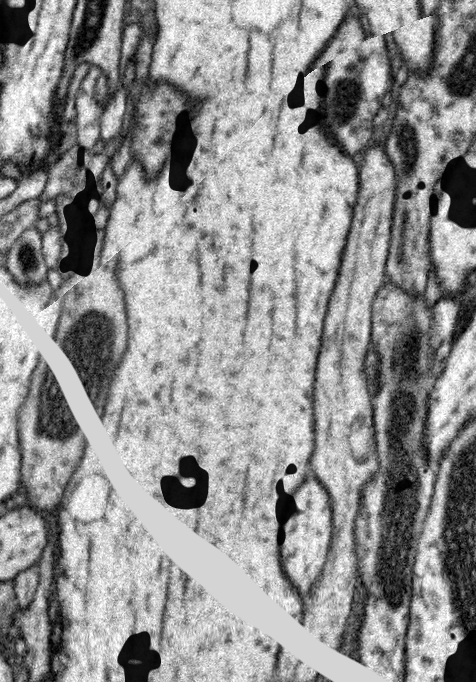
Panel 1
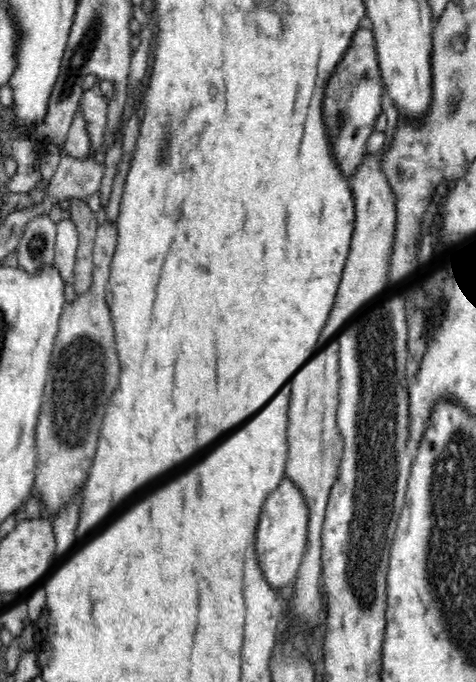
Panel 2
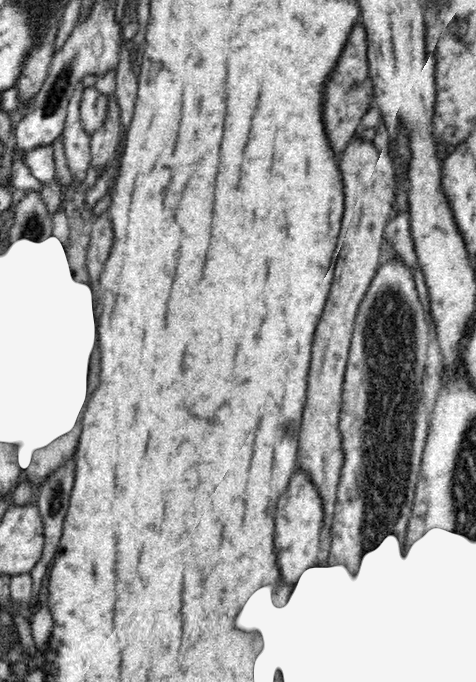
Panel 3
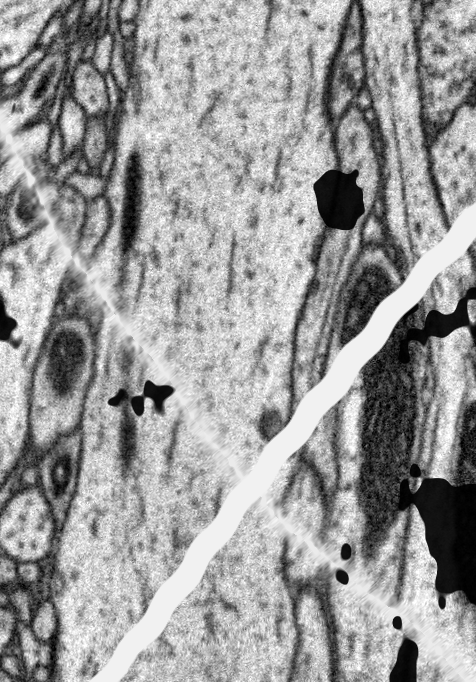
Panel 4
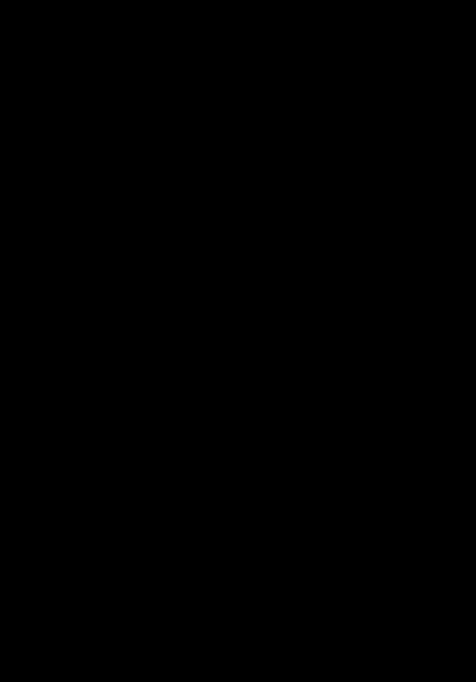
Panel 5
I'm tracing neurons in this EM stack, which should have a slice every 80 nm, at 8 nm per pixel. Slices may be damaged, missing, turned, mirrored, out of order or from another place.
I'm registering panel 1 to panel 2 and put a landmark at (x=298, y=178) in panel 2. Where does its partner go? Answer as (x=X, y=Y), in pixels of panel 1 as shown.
(x=307, y=152)

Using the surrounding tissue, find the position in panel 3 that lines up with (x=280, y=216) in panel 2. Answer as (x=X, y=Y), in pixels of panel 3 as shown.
(x=267, y=212)

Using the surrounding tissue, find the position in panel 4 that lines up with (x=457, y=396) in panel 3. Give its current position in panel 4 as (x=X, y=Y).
(x=455, y=404)

